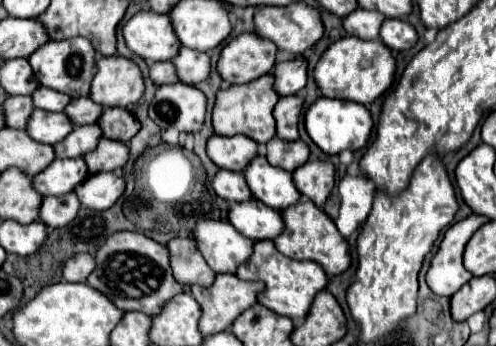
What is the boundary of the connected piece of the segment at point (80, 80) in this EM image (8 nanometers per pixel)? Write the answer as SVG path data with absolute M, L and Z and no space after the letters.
M73 37L65 41L49 41L37 53L29 57L29 63L41 81L41 85L55 89L59 93L67 93L69 97L89 97L91 81L97 73L97 61L95 61L95 49L89 39L85 37Z

